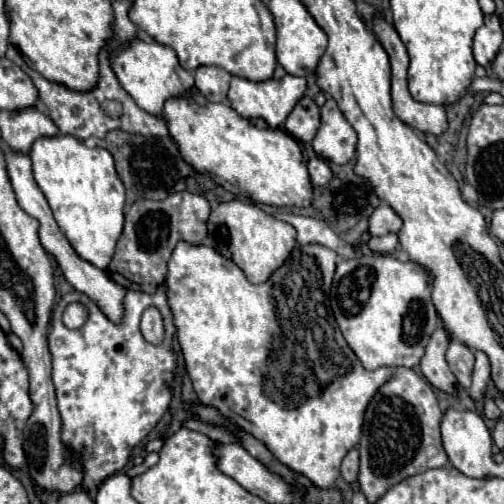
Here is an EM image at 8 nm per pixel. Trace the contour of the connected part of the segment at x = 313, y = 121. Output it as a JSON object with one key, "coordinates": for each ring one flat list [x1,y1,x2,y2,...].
{"coordinates":[[303,97,297,107,289,113,285,121,285,129,299,141,311,141,319,127,319,107,311,97]]}

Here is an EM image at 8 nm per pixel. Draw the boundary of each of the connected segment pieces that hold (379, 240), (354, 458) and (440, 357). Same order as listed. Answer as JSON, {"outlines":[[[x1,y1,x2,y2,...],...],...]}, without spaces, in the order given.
{"outlines":[[[389,233,389,235,383,235,383,237,371,237,369,239,369,249,373,251,373,253,381,253,381,255,385,255,385,253,393,253,395,251,395,247,397,247,397,235,395,233]],[[351,449,341,463,341,475,347,483,355,483,357,475,359,475,359,451]],[[437,327,429,339,429,345,425,347,425,355,421,357,421,373,433,387,445,393,455,393,455,375,445,361,447,347,449,335,443,327]]]}

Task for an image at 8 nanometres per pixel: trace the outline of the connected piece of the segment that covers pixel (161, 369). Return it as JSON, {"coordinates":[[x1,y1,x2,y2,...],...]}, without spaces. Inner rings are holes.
{"coordinates":[[159,287,153,295,127,291,121,325,113,325,83,293,71,291,57,303,49,333,53,383,63,419,63,443,75,451,85,471,85,487,97,487,103,479,121,471,129,461,133,447,137,447,165,415,171,401,167,381,173,377,175,369,175,355,171,349,173,335,175,325,167,305,165,287],[73,301,79,301,89,311,81,329,67,329,61,319,65,307],[147,307,157,307,163,315,165,337,159,345,147,343,139,331,139,321]]}

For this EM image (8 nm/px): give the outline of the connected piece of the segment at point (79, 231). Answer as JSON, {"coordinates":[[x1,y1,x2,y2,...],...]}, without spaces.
{"coordinates":[[55,135,37,139,31,147,29,157,33,161,35,181,43,191,45,199,49,201,55,221,63,231,63,235,67,237,67,241,71,243,71,247,75,249,75,253,81,259,89,261,91,265,105,269,109,265,109,259,113,257,117,239,121,237,123,231,123,205,125,205,125,187,115,171,111,153,103,147,85,147,83,141,73,139,71,135]]}

